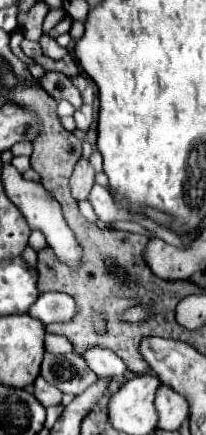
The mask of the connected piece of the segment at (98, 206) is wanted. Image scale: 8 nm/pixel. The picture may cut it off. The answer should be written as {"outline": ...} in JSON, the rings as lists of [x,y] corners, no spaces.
{"outline":[[[95,185],[95,187],[91,189],[89,201],[91,201],[91,205],[93,205],[93,209],[101,221],[135,221],[135,219],[137,219],[135,215],[119,209],[119,207],[115,205],[109,189],[105,189],[105,187],[101,187],[101,185]]]}

